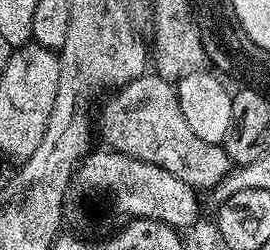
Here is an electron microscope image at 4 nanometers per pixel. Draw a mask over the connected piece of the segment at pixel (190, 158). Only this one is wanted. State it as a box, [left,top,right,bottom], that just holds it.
[95,72,231,192]

